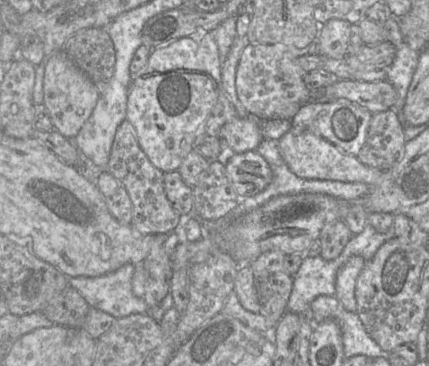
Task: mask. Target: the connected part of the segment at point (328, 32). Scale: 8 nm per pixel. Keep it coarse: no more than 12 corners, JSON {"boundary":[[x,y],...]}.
{"boundary":[[320,24],[315,42],[303,53],[341,59],[348,54],[351,24]]}

